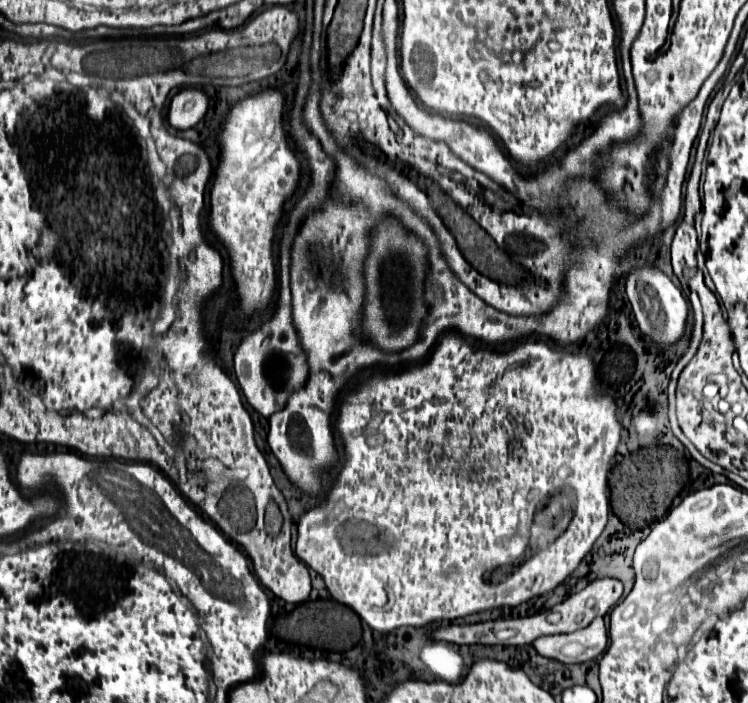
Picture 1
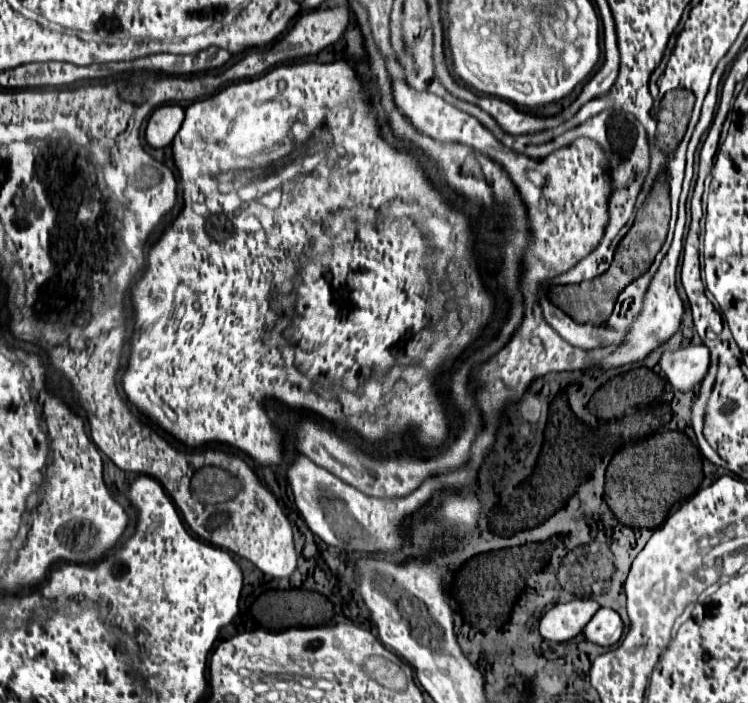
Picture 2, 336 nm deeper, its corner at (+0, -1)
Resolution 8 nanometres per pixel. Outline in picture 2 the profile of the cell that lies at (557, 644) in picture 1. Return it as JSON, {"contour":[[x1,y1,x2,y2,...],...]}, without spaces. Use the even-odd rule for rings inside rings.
{"contour":[[598,609,592,621,582,629,582,635,586,637,586,641,594,645,612,647,620,641,622,631,624,631,624,623,614,609]]}

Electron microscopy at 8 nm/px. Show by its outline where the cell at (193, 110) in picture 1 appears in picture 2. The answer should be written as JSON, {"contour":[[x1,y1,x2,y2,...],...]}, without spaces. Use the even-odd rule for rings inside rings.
{"contour":[[180,105,158,107,148,119,146,141,156,149,168,147,174,135,178,133,178,129,182,127,182,121,184,121,184,109]]}

